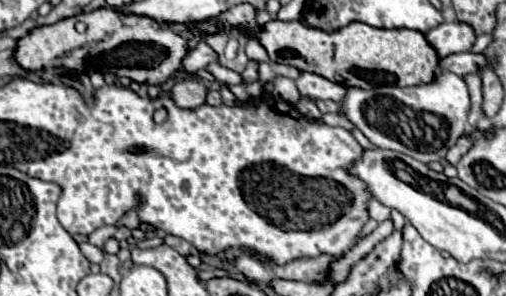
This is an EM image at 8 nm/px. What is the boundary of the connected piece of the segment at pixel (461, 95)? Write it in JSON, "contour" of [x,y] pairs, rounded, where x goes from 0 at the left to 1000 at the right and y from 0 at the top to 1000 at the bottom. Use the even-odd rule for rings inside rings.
{"contour":[[[862,236],[862,257],[846,284],[814,297],[759,291],[739,304],[692,297],[672,345],[632,338],[625,345],[636,385],[680,385],[739,493],[798,514],[838,554],[877,541],[885,500],[901,486],[913,446],[925,432],[929,324],[917,270],[893,243]]]}

